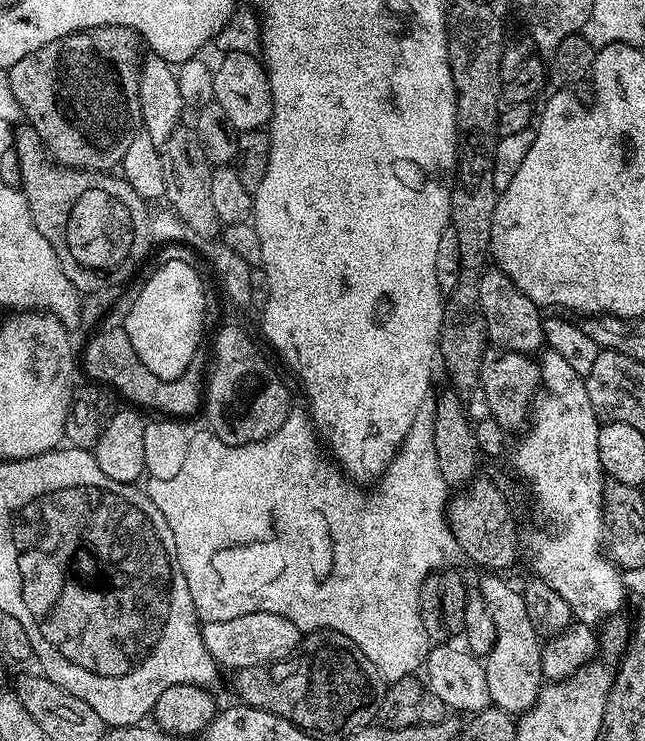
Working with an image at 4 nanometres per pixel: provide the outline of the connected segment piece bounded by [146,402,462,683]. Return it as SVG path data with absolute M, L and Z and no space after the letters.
M425 402L423 406L418 410L418 414L414 418L414 426L410 426L410 434L404 439L404 445L401 446L399 452L397 452L396 457L391 460L388 464L388 468L385 472L381 473L381 476L377 479L378 488L374 489L373 492L365 495L360 489L356 488L351 484L349 477L345 475L343 471L331 459L323 460L320 457L320 452L316 449L316 444L318 445L318 436L314 431L311 419L303 411L296 412L296 410L289 411L286 422L282 422L282 426L278 426L278 430L274 430L274 434L270 434L266 439L259 440L253 444L243 444L242 446L230 446L229 444L223 444L218 437L213 436L211 431L203 430L191 437L188 442L188 449L186 450L186 462L182 462L182 470L178 470L178 474L174 474L174 478L169 480L153 480L149 479L146 484L146 491L148 497L156 503L158 510L162 514L162 518L166 518L168 523L168 529L170 534L174 534L174 546L176 547L176 560L180 564L180 569L182 574L186 578L186 586L190 590L190 598L194 602L196 607L197 617L204 622L226 622L230 618L238 618L242 614L254 614L255 612L269 612L270 614L278 614L282 618L286 618L290 622L294 622L294 626L300 628L301 633L311 634L321 630L327 630L329 632L338 632L344 637L350 638L359 650L361 650L364 657L368 658L373 666L379 670L381 677L392 683L397 681L398 678L404 678L406 676L415 675L426 663L426 658L432 647L431 631L425 626L423 616L421 614L421 588L424 584L424 580L428 575L432 573L437 573L444 566L450 565L452 562L456 561L457 558L461 557L460 547L458 546L457 539L454 538L453 530L448 524L447 517L447 503L450 499L450 488L446 484L445 480L442 478L441 470L438 467L438 456L437 451L434 449L434 422L436 421L436 413L434 411L433 405L431 403Z

